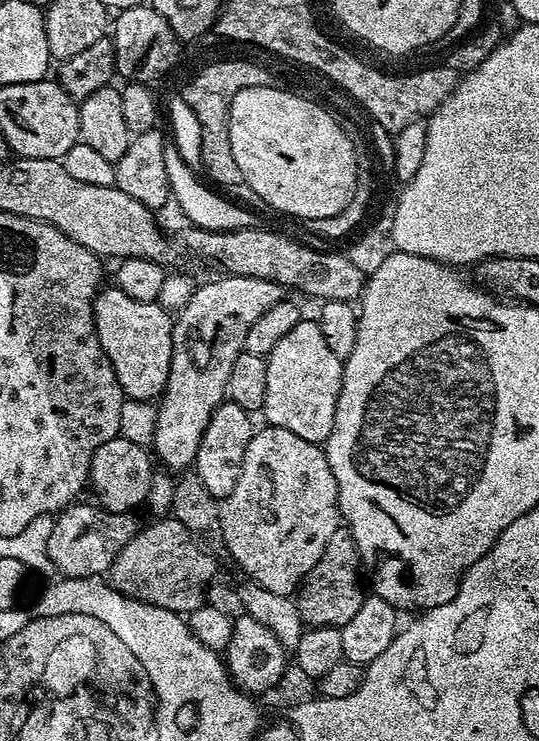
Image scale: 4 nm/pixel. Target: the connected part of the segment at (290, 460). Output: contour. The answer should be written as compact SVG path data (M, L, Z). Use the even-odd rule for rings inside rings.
M264 426L261 432L260 429L253 431L250 446L246 446L246 458L242 458L242 474L238 474L234 490L230 490L225 500L219 501L219 508L219 539L228 548L230 560L248 575L251 583L261 584L266 590L283 596L292 596L299 589L314 562L322 558L330 534L342 524L338 486L323 447L306 442L306 438L298 438L298 434L290 434L290 430L271 426Z

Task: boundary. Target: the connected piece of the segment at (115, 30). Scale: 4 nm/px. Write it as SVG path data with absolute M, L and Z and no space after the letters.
M144 2L133 8L121 8L115 13L110 39L114 46L116 76L124 82L151 85L152 80L166 75L180 60L181 40L174 30L170 30L166 18Z

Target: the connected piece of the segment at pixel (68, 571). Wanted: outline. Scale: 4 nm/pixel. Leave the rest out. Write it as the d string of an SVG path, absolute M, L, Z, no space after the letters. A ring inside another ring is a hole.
M73 502L55 517L50 530L48 557L53 569L64 578L96 578L111 569L114 558L122 546L134 538L142 527L142 520L135 511L105 512L95 503Z

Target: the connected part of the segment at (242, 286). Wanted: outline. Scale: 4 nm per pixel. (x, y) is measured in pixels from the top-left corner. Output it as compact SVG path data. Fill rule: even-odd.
M227 274L221 275L221 277L201 287L200 285L195 287L187 303L179 309L173 321L170 374L164 387L164 394L158 400L156 425L150 448L155 459L159 463L161 460L170 471L176 472L175 474L183 473L195 465L198 442L202 442L202 434L206 430L214 410L219 404L225 403L230 382L230 370L234 367L234 359L244 349L246 334L249 332L250 326L266 310L270 310L271 306L285 299L286 296L283 285L266 279L250 278L244 275L229 276Z

